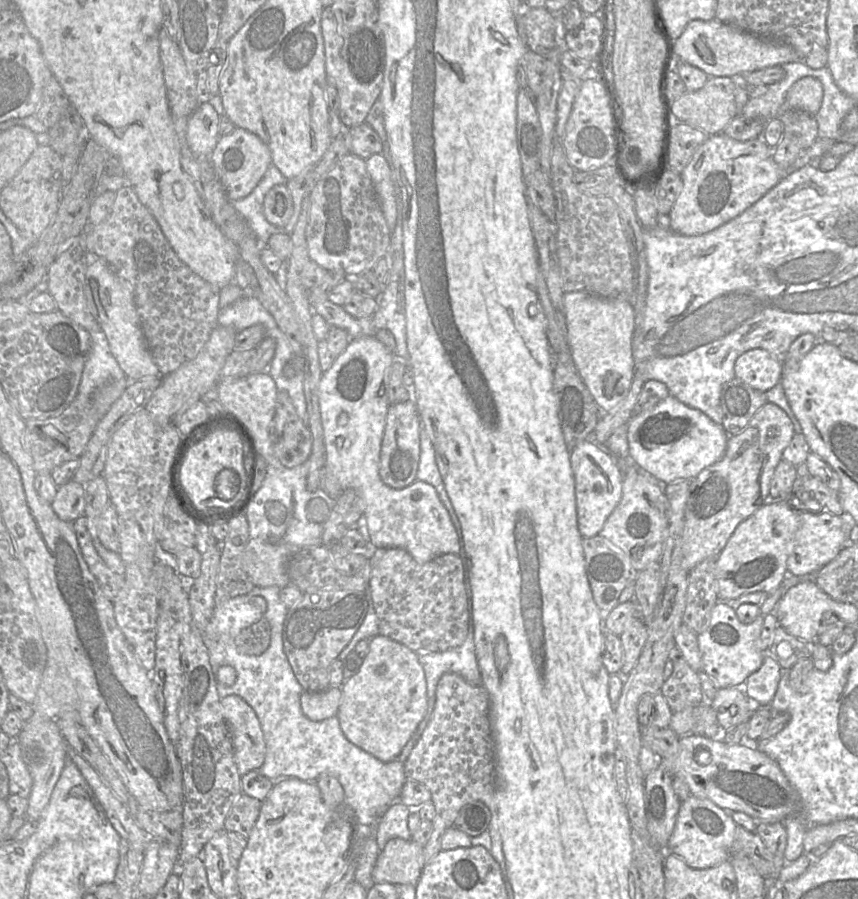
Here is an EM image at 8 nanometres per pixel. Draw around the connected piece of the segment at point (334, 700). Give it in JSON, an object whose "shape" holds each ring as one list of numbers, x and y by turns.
{"shape":[[329,686,324,691,304,691,300,696,300,706,308,719,322,721,336,715,341,698,341,687]]}

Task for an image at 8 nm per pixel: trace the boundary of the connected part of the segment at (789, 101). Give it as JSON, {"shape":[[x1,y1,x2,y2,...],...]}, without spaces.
{"shape":[[808,76,795,82,786,94,782,111,803,111,814,116,820,109,824,95,823,85,817,78]]}

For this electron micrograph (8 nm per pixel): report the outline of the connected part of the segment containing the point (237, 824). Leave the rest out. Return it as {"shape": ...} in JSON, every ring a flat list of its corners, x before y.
{"shape":[[241,794,226,816,224,830,248,836,260,813,261,801,246,794]]}

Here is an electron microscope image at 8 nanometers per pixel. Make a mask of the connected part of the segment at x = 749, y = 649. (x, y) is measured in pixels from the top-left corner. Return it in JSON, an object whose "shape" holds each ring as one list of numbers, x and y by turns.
{"shape":[[719,601,711,611,708,627,697,634,702,658,702,670,713,681,723,687,742,688,747,678,762,665,765,653,756,646,763,627,764,616,757,617,750,624,739,621,735,608,725,601]]}

